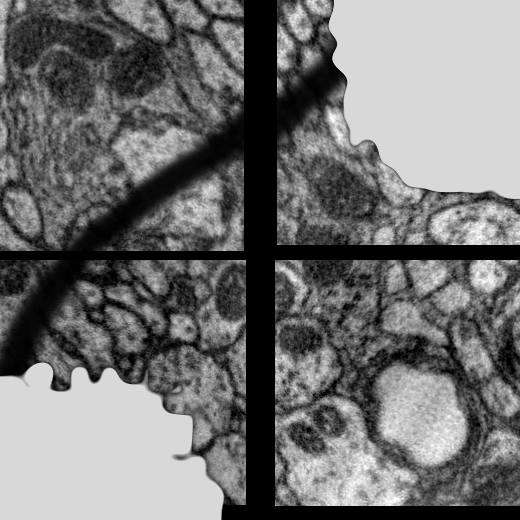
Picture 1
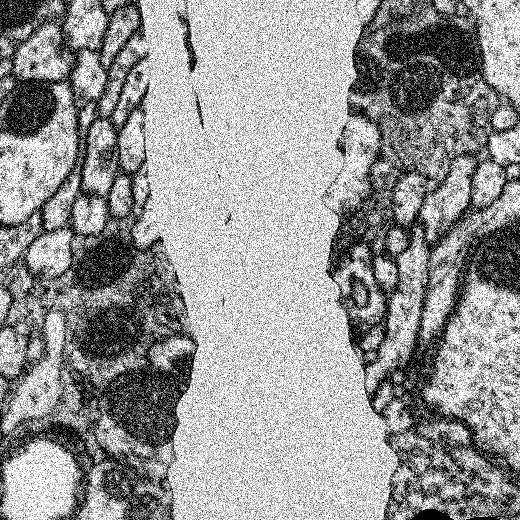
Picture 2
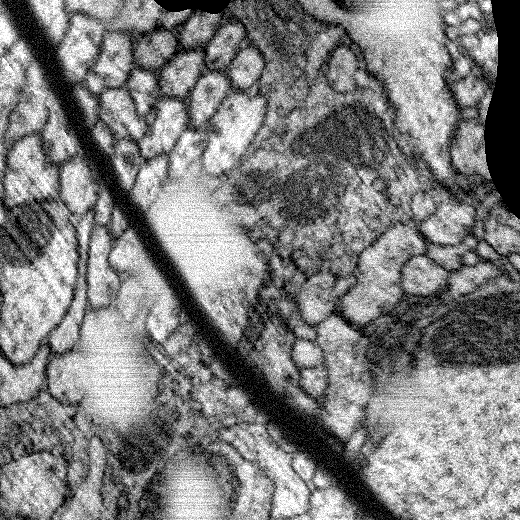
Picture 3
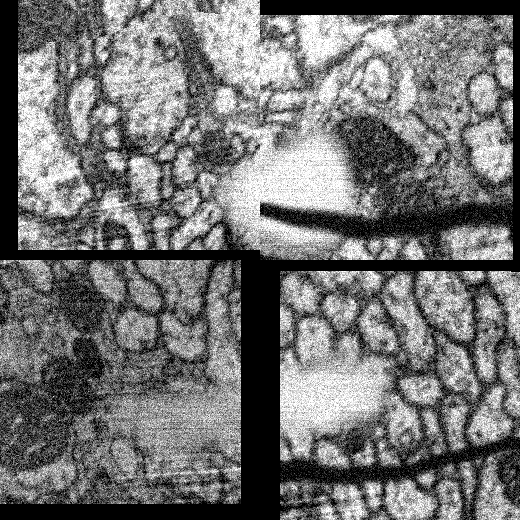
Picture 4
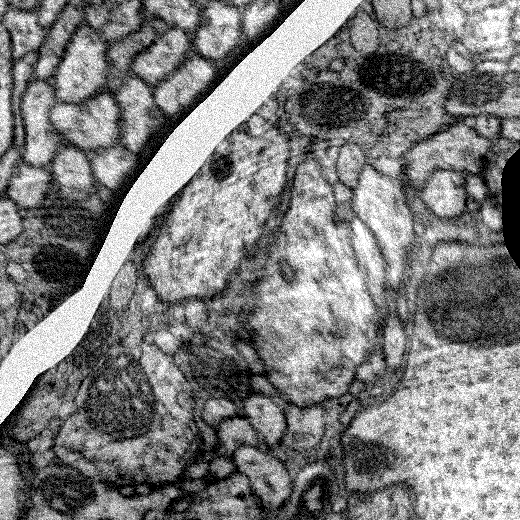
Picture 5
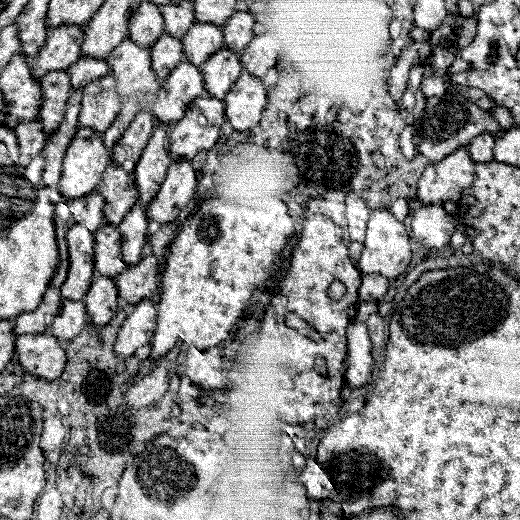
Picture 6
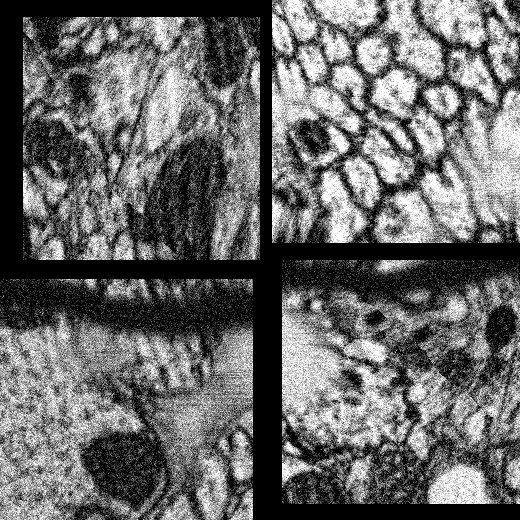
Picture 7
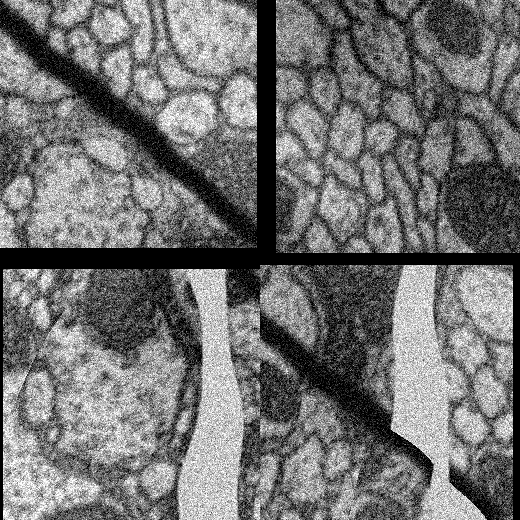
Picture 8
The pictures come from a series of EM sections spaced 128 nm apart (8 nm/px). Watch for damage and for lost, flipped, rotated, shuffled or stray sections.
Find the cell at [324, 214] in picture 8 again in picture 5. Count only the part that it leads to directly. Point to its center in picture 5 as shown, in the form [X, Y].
[171, 50]

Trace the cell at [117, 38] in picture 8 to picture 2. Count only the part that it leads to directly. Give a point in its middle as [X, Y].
[132, 139]

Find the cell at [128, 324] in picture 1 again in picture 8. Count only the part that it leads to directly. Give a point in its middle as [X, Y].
[158, 474]

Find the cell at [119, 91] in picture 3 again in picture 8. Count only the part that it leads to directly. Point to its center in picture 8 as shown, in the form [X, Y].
[346, 132]

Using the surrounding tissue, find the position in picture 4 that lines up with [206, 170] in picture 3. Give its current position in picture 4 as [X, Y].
[498, 171]

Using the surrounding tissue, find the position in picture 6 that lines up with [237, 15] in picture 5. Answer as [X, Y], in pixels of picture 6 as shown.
[211, 61]

